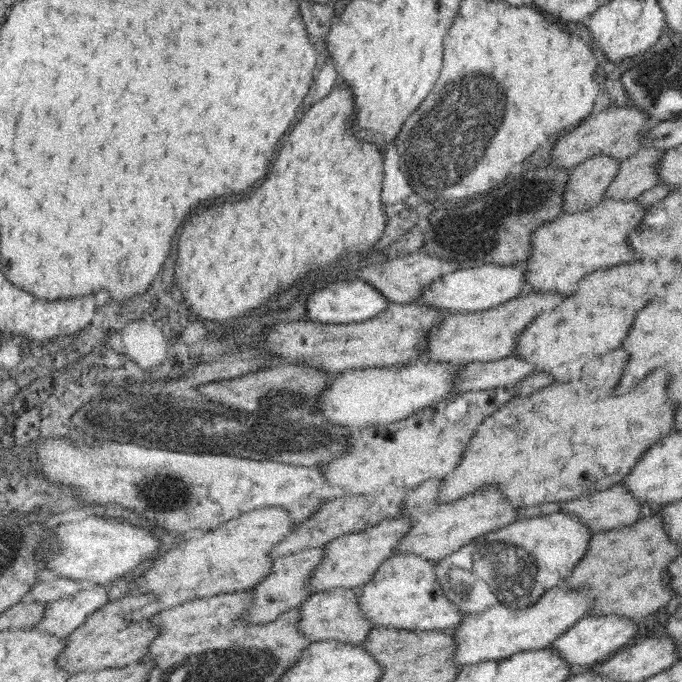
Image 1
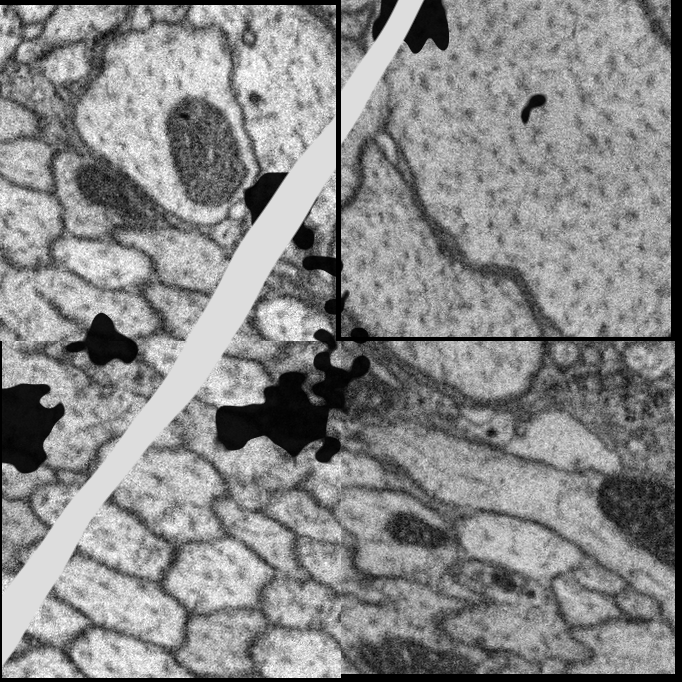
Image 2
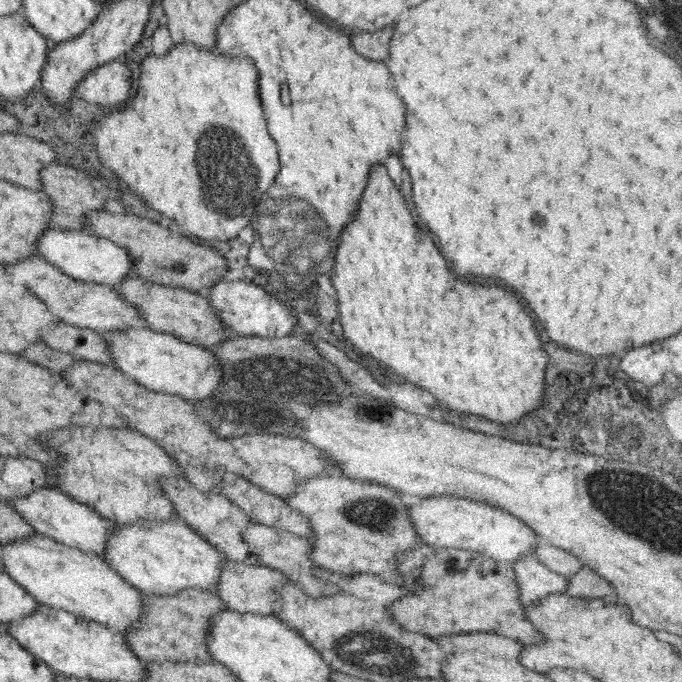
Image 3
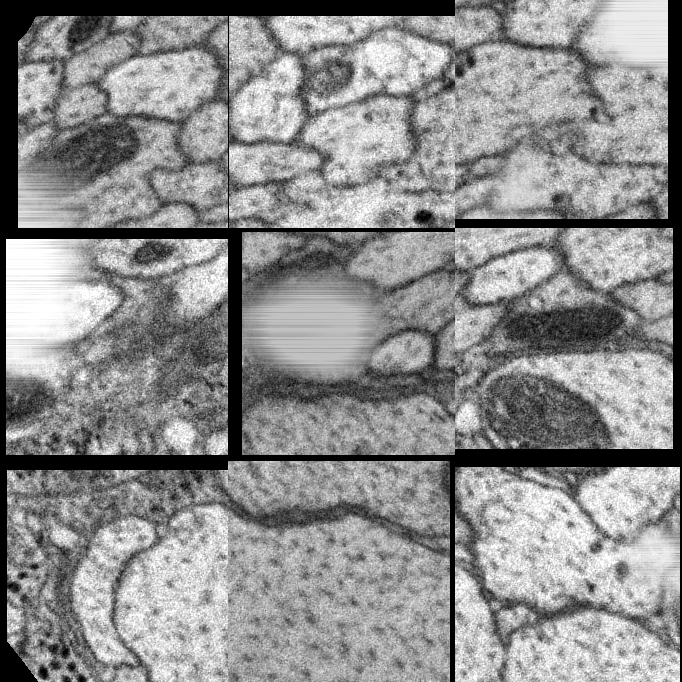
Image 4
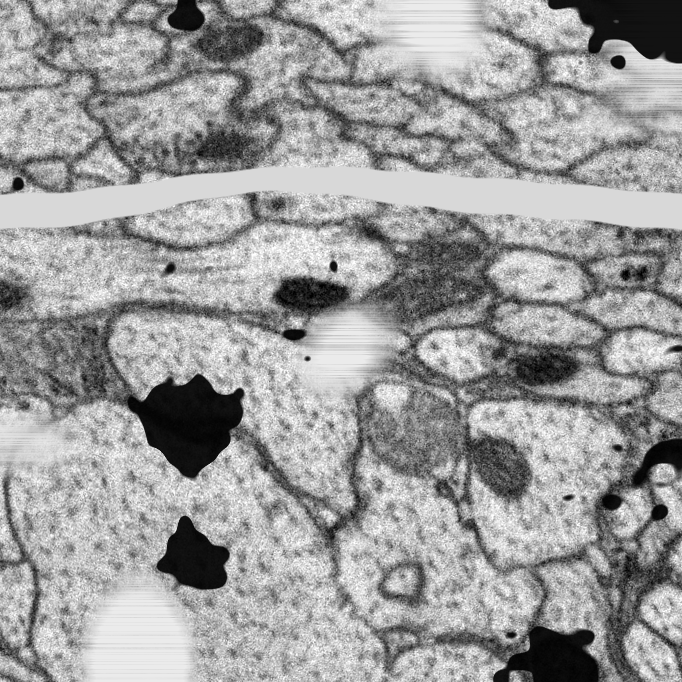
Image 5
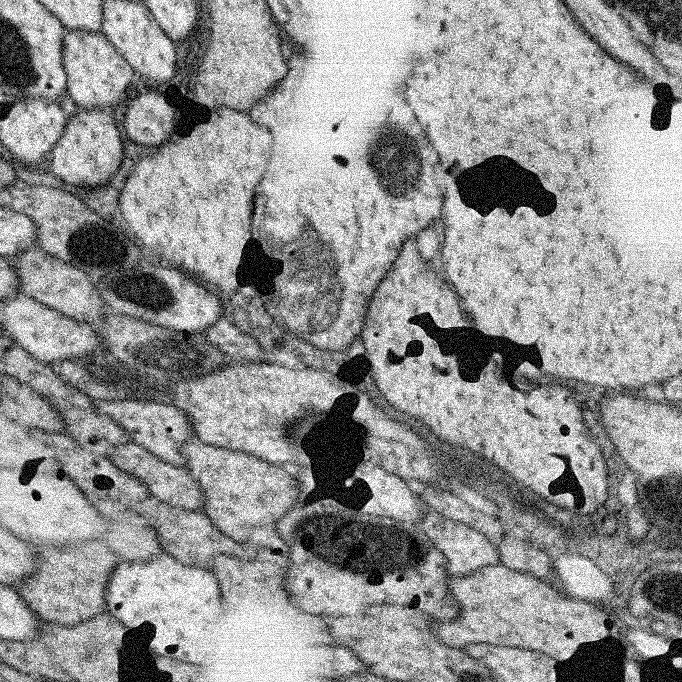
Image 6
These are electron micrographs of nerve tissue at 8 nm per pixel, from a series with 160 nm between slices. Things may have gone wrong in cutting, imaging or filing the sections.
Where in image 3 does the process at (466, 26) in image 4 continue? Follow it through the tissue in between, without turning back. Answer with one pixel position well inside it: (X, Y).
(5, 478)

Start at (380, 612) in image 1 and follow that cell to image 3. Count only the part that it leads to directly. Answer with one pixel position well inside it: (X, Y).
(158, 558)

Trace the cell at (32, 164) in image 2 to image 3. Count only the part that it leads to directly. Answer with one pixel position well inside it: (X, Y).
(14, 157)

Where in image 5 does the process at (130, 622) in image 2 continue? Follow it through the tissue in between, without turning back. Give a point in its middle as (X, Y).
(555, 19)

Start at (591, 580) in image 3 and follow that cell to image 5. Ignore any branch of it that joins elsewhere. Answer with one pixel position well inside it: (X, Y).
(53, 173)

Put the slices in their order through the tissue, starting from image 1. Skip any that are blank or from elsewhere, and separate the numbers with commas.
1, 4, 2, 3, 5, 6

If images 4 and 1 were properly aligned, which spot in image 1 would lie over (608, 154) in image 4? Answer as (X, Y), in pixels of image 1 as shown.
(671, 308)

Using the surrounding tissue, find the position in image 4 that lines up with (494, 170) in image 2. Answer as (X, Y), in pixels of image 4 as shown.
(328, 577)

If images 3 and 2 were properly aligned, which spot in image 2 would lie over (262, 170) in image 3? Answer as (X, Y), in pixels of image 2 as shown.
(241, 164)

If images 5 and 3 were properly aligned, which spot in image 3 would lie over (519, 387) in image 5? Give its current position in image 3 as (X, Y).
(183, 252)

